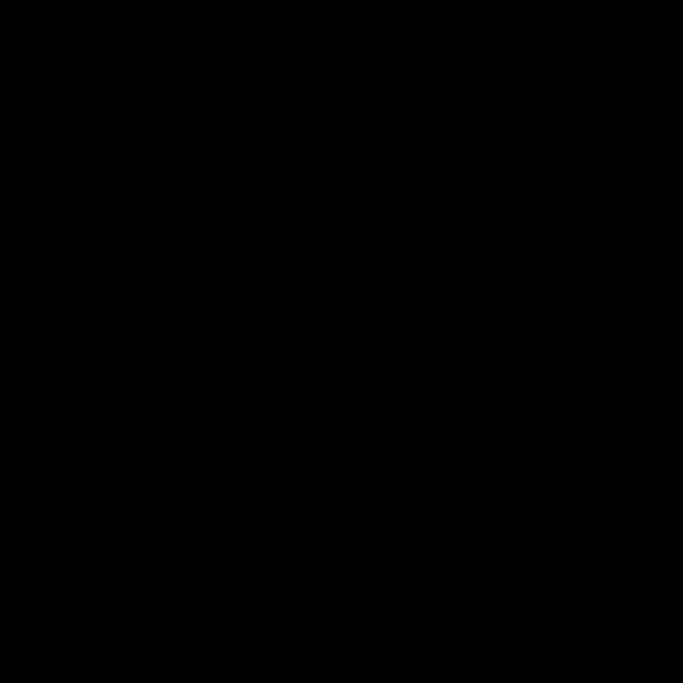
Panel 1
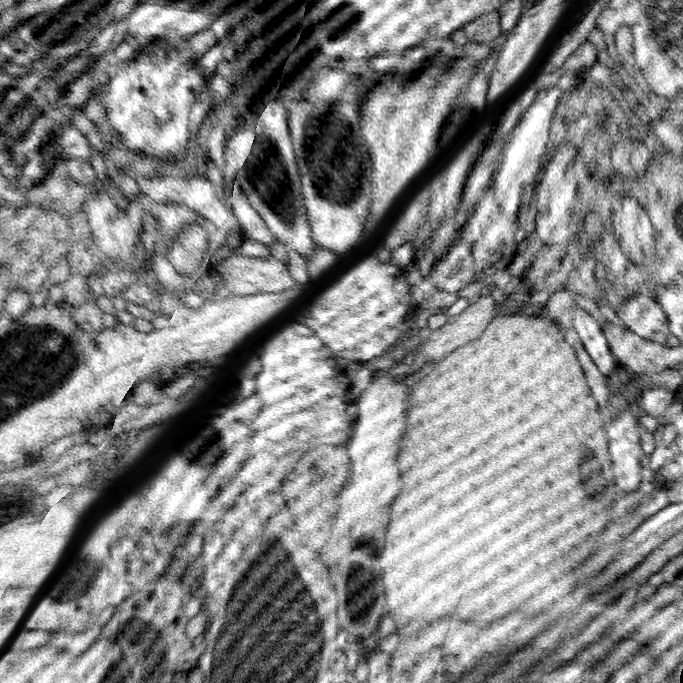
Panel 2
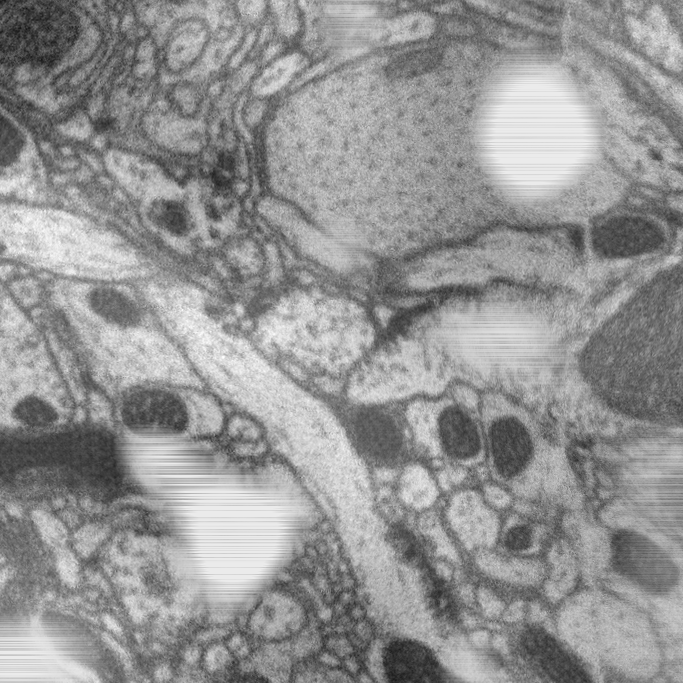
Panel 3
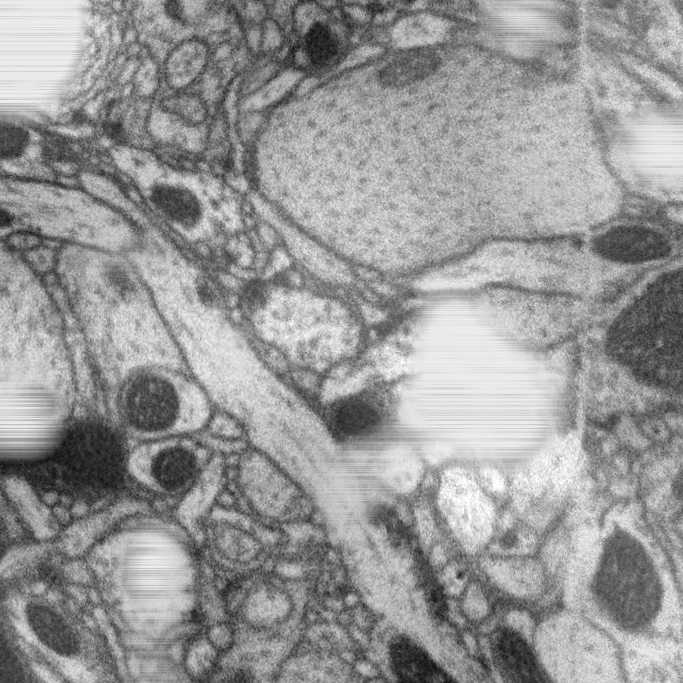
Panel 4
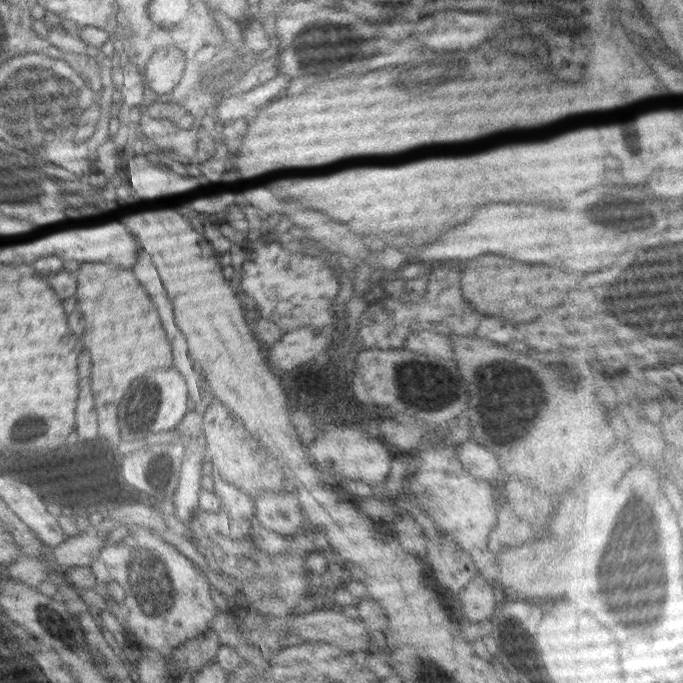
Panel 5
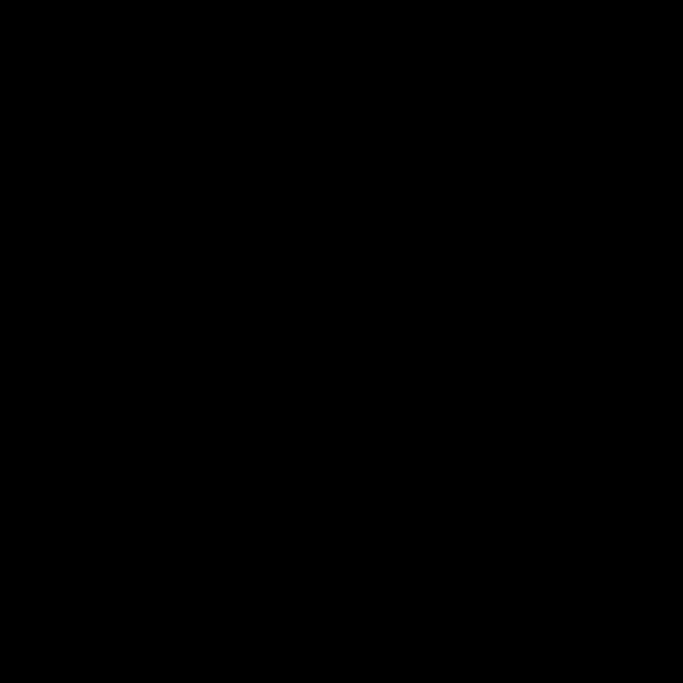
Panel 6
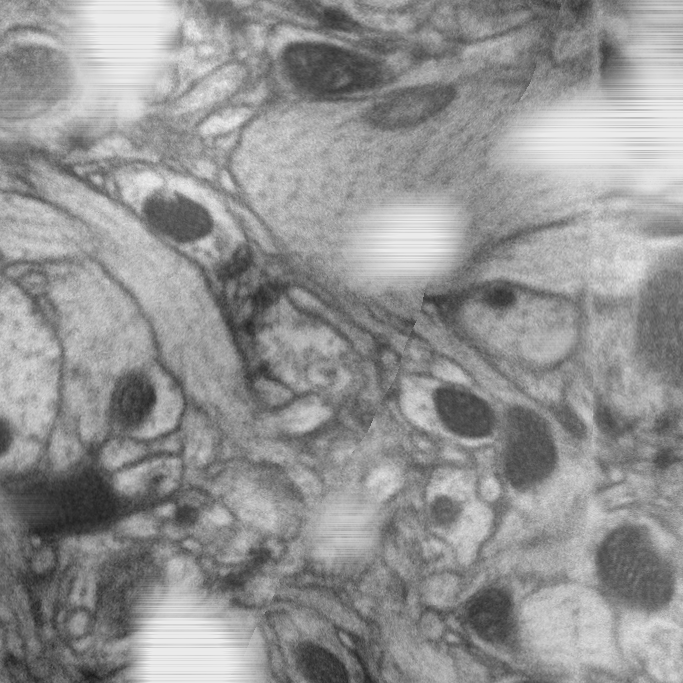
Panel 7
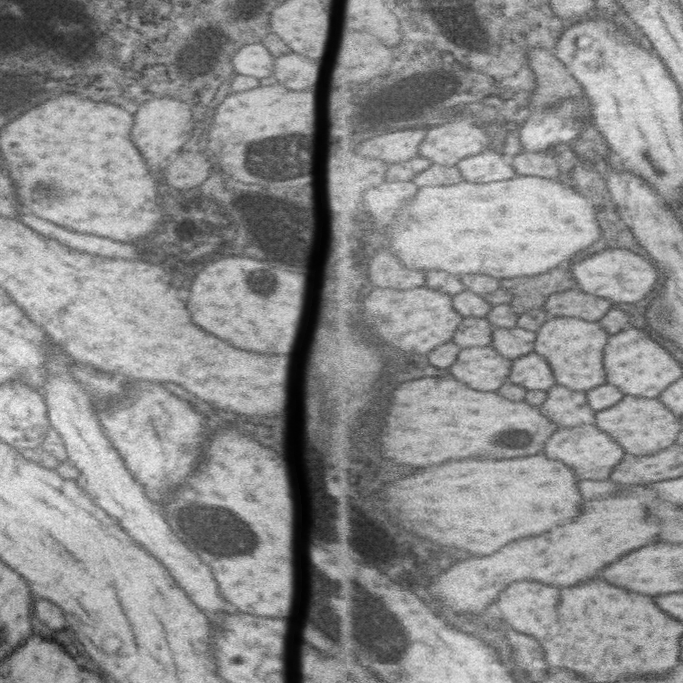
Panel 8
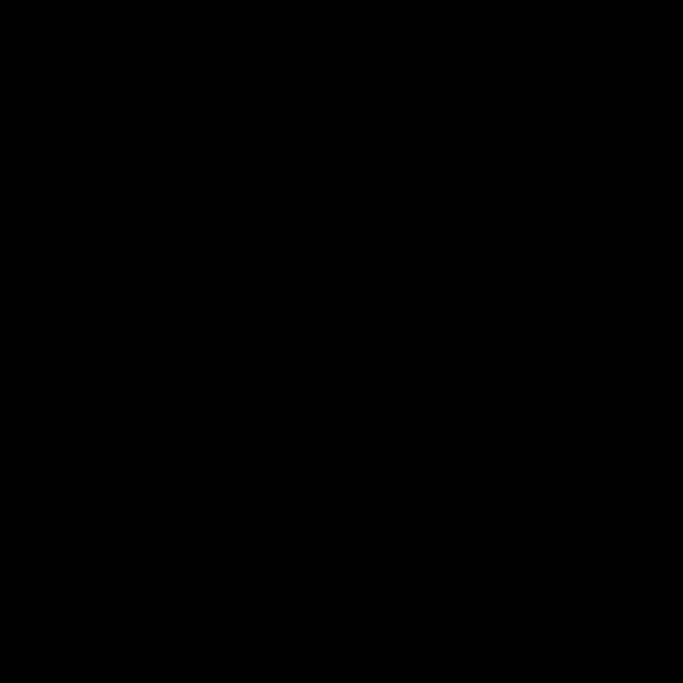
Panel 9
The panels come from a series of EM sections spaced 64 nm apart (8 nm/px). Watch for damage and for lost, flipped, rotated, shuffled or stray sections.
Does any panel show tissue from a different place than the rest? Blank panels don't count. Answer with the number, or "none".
8

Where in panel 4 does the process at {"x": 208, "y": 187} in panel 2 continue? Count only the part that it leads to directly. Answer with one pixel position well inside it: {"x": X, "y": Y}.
{"x": 194, "y": 505}

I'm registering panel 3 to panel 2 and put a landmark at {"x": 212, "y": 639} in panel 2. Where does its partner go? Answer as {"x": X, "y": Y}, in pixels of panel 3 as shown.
{"x": 662, "y": 429}

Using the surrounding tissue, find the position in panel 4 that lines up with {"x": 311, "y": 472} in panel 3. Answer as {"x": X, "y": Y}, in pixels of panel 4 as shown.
{"x": 292, "y": 464}

